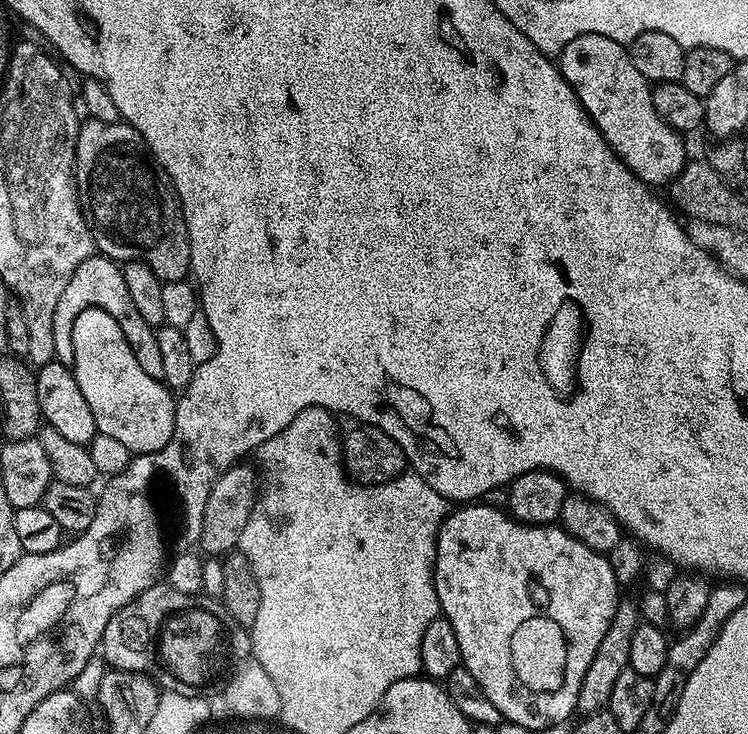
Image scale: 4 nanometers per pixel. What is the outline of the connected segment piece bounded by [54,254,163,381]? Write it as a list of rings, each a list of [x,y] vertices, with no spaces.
[[[94,254],[66,282],[66,290],[62,290],[62,298],[58,298],[58,306],[54,310],[54,350],[56,359],[61,364],[71,365],[72,362],[72,327],[74,318],[87,308],[106,310],[122,326],[122,334],[126,334],[126,342],[130,342],[130,350],[134,350],[134,358],[138,358],[138,366],[150,374],[150,378],[162,381],[161,351],[158,350],[158,338],[149,324],[138,314],[134,302],[130,302],[130,293],[126,291],[126,282],[121,265],[108,257]]]

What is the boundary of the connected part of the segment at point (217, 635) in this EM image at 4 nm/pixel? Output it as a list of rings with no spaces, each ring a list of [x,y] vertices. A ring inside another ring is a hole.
[[[205,594],[191,596],[188,604],[166,612],[156,624],[156,654],[144,660],[138,672],[155,680],[163,691],[207,697],[207,692],[216,683],[219,685],[225,674],[249,659],[253,651],[249,629],[237,624],[223,603],[210,608],[210,601],[212,598]]]

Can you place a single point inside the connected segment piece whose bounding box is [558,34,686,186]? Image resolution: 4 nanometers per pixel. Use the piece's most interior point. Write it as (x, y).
(601, 72)

